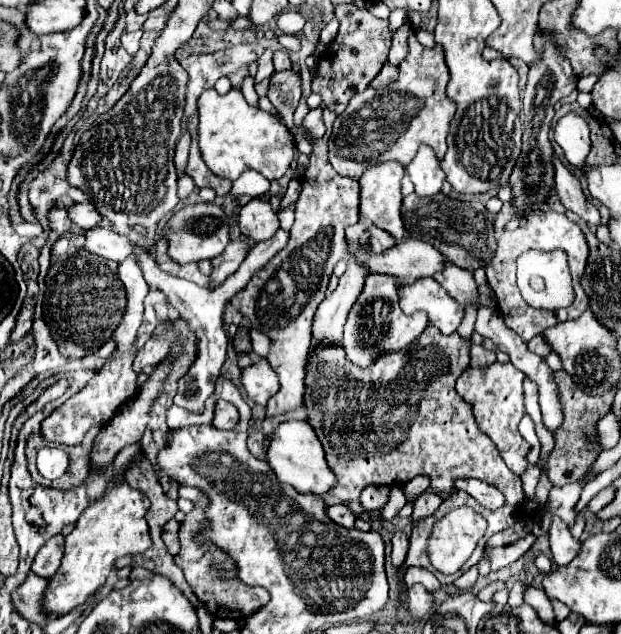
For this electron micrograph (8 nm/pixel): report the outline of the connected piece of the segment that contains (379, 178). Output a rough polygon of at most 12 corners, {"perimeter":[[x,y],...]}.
{"perimeter":[[399,162],[363,172],[361,218],[391,236],[407,236],[401,220]]}

